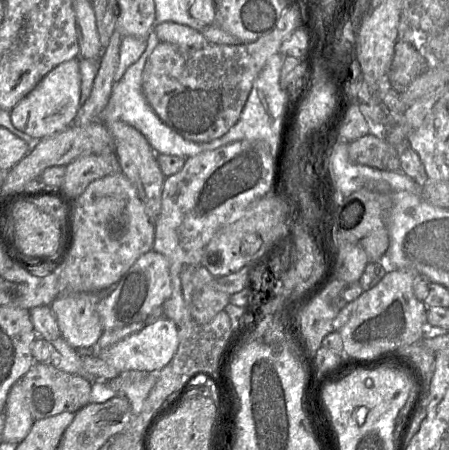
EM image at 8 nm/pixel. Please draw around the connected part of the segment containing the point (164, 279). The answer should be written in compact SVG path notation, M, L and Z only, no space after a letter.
M151 250L138 260L121 277L115 290L97 304L97 313L104 330L145 321L154 308L162 306L172 292L170 264L162 254Z

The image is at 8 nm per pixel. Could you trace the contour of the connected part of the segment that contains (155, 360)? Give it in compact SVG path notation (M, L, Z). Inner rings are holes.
M161 317L106 349L96 349L95 344L93 355L105 360L119 373L129 370L161 370L172 360L177 351L178 343L178 326L167 317Z

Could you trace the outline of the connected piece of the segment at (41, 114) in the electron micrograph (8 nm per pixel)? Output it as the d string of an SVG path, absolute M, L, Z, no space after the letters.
M73 58L53 68L12 110L14 127L27 135L43 139L73 124L80 108L81 76L79 59Z

